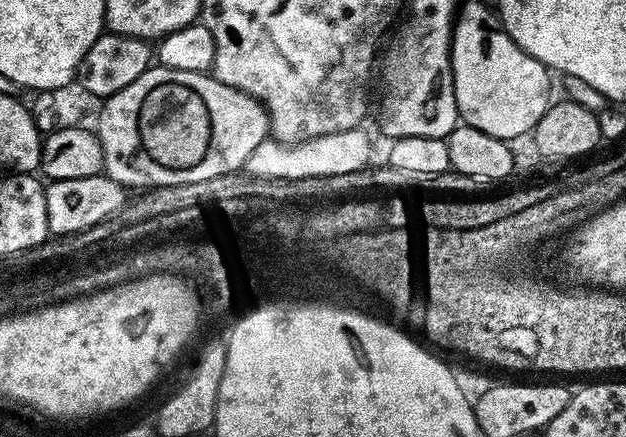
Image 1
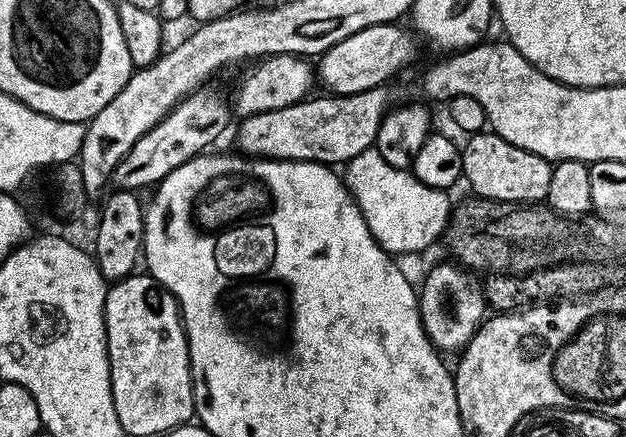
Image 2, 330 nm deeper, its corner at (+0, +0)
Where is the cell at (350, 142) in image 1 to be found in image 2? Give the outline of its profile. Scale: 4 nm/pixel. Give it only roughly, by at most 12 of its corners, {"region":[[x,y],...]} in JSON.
{"region":[[374,146],[344,171],[371,236],[395,256],[441,239],[447,191]]}

